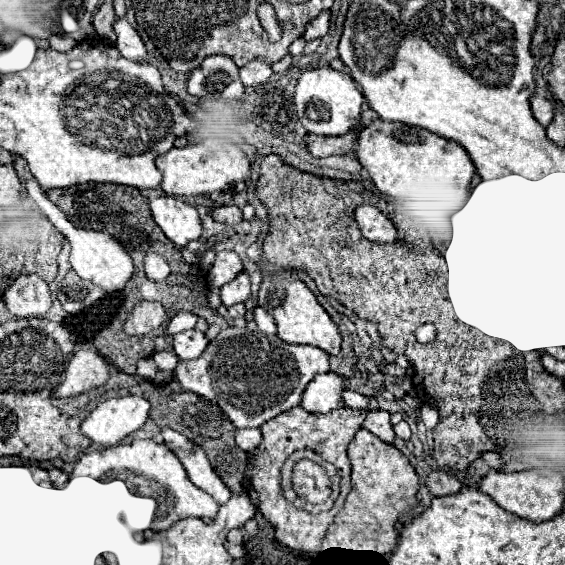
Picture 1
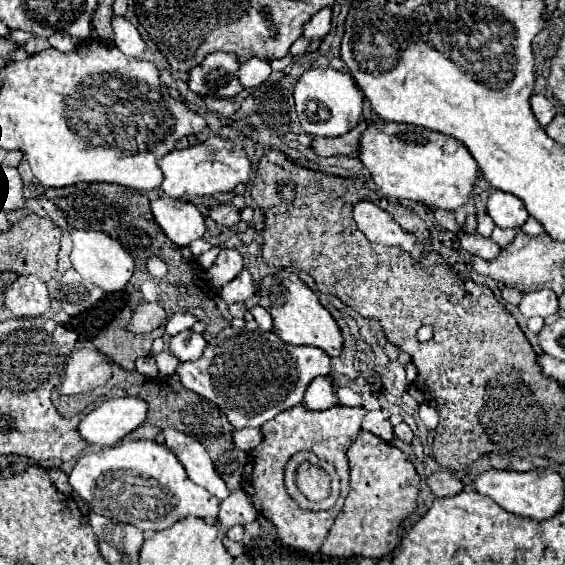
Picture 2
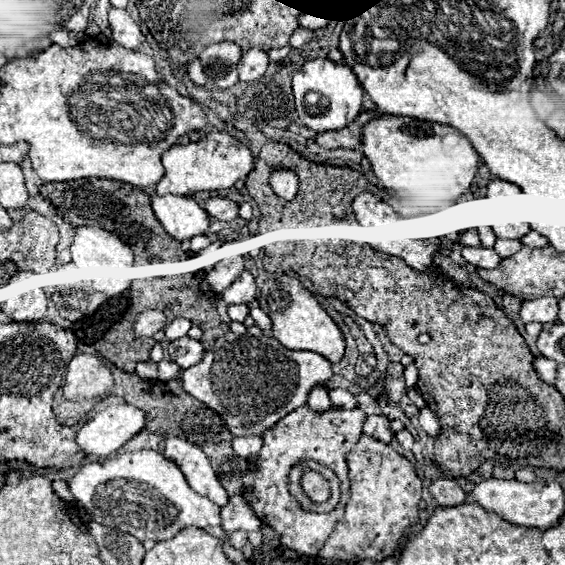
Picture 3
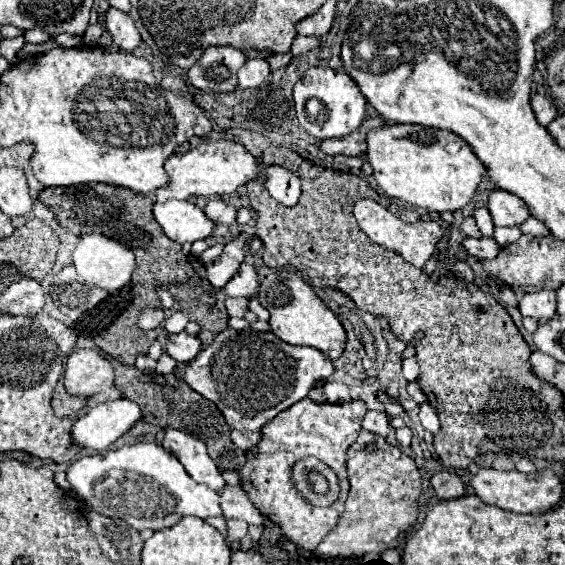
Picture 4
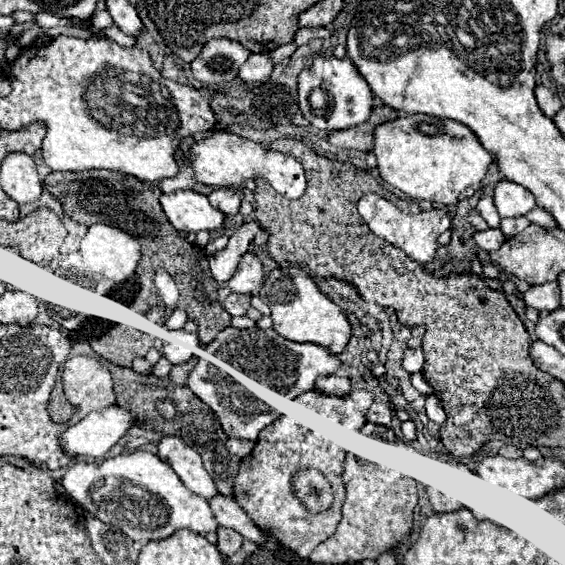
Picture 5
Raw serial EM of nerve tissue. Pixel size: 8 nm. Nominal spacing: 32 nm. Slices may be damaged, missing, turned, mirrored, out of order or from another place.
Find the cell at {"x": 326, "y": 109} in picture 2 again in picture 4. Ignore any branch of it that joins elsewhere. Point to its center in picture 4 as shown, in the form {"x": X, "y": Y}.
{"x": 328, "y": 105}

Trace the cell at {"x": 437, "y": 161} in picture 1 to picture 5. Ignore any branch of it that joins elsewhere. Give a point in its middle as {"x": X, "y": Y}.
{"x": 430, "y": 159}

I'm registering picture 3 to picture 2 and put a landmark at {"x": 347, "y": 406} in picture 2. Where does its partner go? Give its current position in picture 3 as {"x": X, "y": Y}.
{"x": 348, "y": 410}

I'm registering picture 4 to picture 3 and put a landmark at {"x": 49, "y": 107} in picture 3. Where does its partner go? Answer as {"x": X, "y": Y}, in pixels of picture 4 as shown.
{"x": 49, "y": 111}

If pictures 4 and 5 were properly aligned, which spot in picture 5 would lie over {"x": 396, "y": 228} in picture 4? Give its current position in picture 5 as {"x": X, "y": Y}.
{"x": 399, "y": 222}

